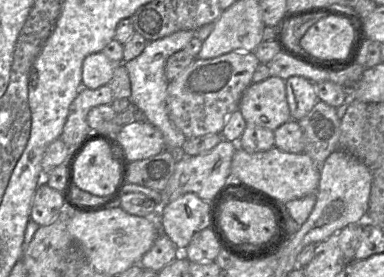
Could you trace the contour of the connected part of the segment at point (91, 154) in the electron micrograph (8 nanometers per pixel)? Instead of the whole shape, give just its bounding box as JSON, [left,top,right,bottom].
[74,140,119,196]

